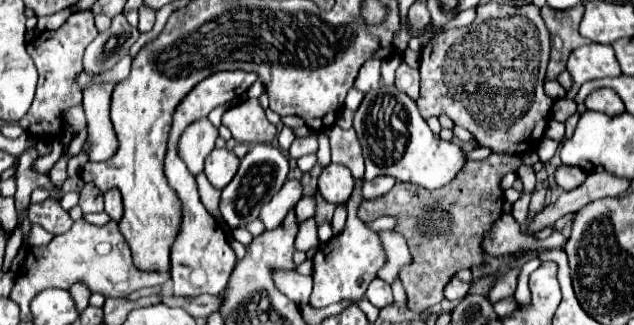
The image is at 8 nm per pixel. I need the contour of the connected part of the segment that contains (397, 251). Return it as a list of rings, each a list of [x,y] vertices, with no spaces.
[[[378,231],[378,237],[380,237],[380,243],[384,245],[386,263],[384,263],[384,269],[380,269],[380,273],[376,273],[376,277],[386,283],[392,283],[398,277],[400,267],[408,265],[412,261],[412,257],[410,257],[404,237],[398,231]]]

